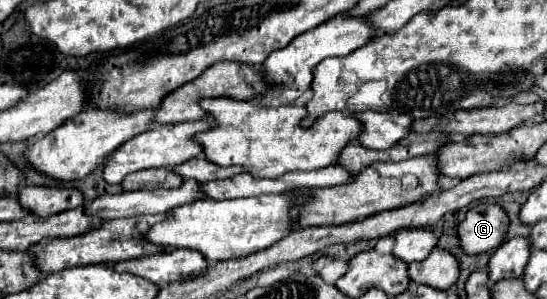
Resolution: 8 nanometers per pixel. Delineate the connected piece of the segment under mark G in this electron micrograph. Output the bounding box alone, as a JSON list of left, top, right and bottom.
[457,204,509,254]

